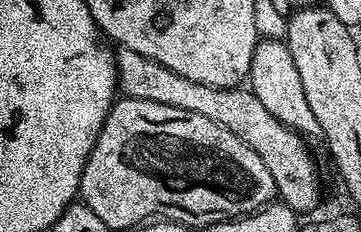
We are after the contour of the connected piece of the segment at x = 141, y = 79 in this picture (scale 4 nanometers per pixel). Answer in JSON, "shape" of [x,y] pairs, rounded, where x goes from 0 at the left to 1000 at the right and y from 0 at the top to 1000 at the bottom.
{"shape":[[[324,198],[316,233],[327,392],[341,422],[438,435],[438,453],[526,470],[526,487],[551,487],[560,504],[582,504],[582,522],[604,522],[604,539],[637,556],[648,591],[681,608],[681,625],[726,677],[737,728],[748,728],[748,763],[759,763],[773,871],[823,918],[864,909],[884,884],[886,754],[875,741],[861,642],[842,621],[850,616],[845,586],[781,539],[781,522],[770,522],[759,487],[745,487],[737,453],[726,453],[693,384],[673,371],[596,375],[560,366],[560,349],[526,349],[526,332],[504,332],[482,315],[482,297],[460,297],[460,280],[393,246],[393,228],[371,228],[371,211],[357,203]]]}

